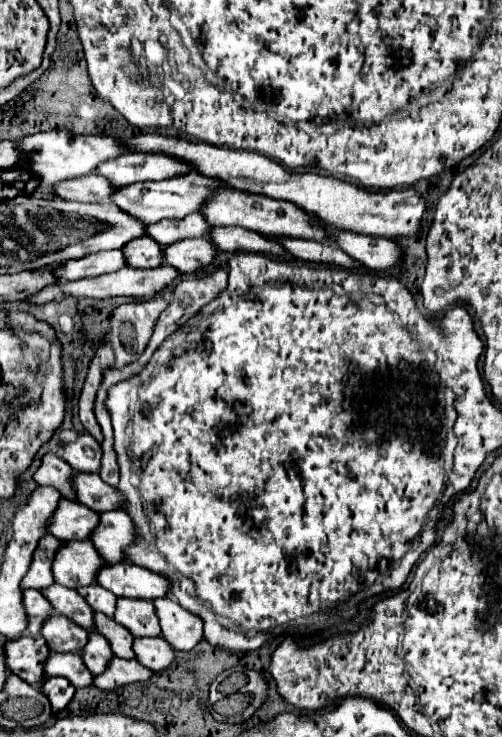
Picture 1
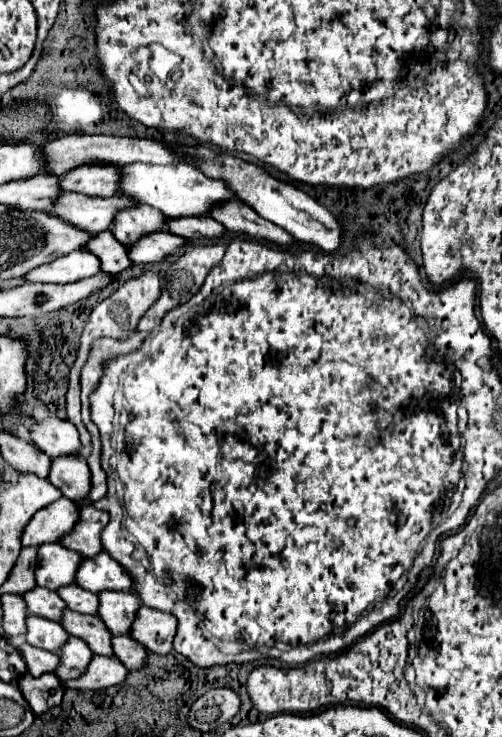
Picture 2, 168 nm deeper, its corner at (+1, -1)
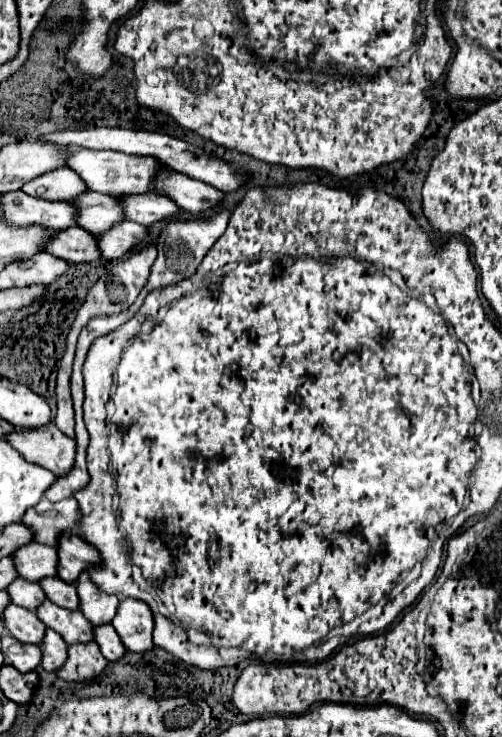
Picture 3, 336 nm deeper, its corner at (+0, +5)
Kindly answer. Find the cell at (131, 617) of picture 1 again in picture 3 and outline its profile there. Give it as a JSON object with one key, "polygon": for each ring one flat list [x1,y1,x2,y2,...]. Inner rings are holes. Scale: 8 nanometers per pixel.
{"polygon":[[80,574,80,582,76,582,78,594,80,594,80,610,82,614,96,626,102,624,110,624,120,598,116,594,106,594,104,590,100,590,90,578,88,574]]}

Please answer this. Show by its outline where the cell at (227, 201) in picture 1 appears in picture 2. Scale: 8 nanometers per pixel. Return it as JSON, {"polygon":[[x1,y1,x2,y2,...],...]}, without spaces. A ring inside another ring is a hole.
{"polygon":[[125,164,119,170,119,190,115,194,131,198,135,204,153,206,171,218,205,216,215,202,235,198,223,180,211,180,203,176,203,172,187,164,171,164,171,166]]}

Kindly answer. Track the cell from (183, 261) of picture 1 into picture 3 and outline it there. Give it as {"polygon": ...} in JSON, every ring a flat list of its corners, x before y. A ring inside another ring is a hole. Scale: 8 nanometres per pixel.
{"polygon":[[126,220,126,222,120,222,120,226,114,226,112,230,100,234,100,250,104,258,116,260,128,254,134,246,138,246,148,236,150,236,148,226]]}

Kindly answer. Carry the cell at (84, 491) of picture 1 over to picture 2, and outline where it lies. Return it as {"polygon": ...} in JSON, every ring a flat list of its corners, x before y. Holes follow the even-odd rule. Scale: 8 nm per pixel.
{"polygon":[[75,454,53,458,49,480,63,492,65,498,69,500,85,498,91,486,91,472,87,468,85,456]]}

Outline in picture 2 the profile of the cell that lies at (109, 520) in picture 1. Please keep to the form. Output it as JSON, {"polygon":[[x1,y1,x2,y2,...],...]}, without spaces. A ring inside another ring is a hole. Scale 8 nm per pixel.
{"polygon":[[83,506,79,510,79,524,59,540,69,550,75,550,83,556,97,556,103,546,101,546,101,530,109,522,109,514,103,510,97,510,93,506]]}

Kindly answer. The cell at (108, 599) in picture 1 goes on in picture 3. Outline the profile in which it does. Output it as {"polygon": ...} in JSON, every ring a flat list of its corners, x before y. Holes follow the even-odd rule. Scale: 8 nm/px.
{"polygon":[[54,576,54,578,44,578,44,582,40,582,40,586,48,594,48,600,56,602,58,606,68,608,68,610,80,608,80,598,78,598,74,584,68,584,62,578]]}

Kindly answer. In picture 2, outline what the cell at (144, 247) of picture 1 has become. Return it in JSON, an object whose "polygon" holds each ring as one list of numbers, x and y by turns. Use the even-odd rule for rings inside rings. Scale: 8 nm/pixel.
{"polygon":[[109,230,91,236,91,240,83,246,83,250,97,256,101,262,101,270,107,274,117,274,127,266,131,266,131,260,127,258,127,248,119,244]]}

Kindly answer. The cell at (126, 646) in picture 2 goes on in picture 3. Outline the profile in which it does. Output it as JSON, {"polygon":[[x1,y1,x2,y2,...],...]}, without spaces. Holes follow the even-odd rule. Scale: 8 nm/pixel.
{"polygon":[[110,624,96,626,96,644,100,646,104,658,108,658,110,662,116,662,126,654,126,648,122,646,120,636,116,634,114,626,110,626]]}

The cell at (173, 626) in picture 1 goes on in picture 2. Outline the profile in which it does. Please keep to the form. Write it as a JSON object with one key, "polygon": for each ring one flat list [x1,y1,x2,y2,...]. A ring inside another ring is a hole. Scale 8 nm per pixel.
{"polygon":[[141,606,135,614,129,636,143,644,153,654,169,654,173,650,175,630,177,630,175,616]]}

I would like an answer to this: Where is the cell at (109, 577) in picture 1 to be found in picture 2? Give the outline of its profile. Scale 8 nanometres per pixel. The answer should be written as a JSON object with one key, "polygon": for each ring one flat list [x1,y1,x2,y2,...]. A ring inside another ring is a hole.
{"polygon":[[99,552,99,556,81,560,75,584,97,594,103,590,129,590,131,578,119,564,115,564,115,560,111,560,111,556,107,556,107,552]]}

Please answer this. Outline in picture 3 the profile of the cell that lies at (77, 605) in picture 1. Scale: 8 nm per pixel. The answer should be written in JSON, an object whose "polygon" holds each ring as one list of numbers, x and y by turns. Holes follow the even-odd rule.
{"polygon":[[18,578,18,582,12,582,12,586,8,586,8,594,14,604,28,610,36,610,46,600,46,592,40,588,40,584,28,582,24,578]]}

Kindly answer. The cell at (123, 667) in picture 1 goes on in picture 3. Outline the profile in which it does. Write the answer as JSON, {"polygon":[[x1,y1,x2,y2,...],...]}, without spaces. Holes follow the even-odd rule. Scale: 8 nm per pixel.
{"polygon":[[96,642,76,644,68,648,68,662,56,672,62,680,84,682,98,676,108,666,108,660,100,654]]}

